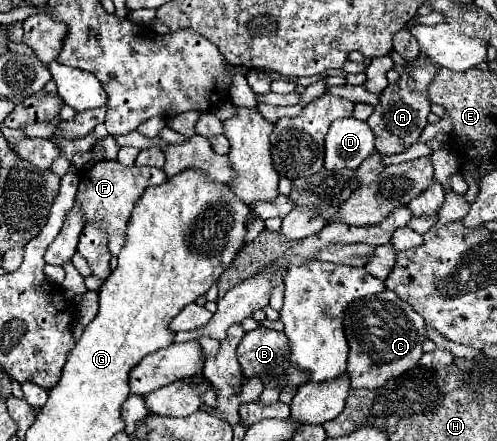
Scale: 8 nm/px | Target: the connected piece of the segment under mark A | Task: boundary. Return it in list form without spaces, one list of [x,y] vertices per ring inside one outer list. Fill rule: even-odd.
[[[419,55],[417,59],[411,59],[405,63],[405,71],[401,73],[399,81],[389,83],[385,87],[379,103],[375,105],[375,111],[367,119],[369,127],[375,133],[375,149],[381,155],[403,153],[405,149],[409,149],[413,143],[419,141],[419,135],[427,125],[427,115],[431,113],[431,101],[429,101],[427,89],[439,69],[441,67],[437,67],[437,63]]]

